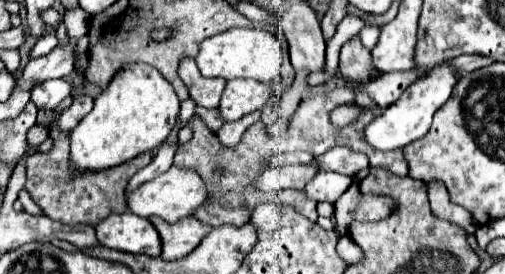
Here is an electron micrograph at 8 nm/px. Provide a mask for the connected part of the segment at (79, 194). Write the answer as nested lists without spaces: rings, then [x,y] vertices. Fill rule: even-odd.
[[[67,96],[55,108],[55,116],[49,124],[49,138],[53,140],[53,148],[45,154],[33,154],[27,158],[25,188],[29,190],[35,204],[43,210],[43,214],[49,216],[51,220],[59,220],[63,224],[95,226],[101,220],[105,220],[109,214],[119,214],[119,212],[127,210],[127,202],[125,202],[127,182],[137,170],[141,170],[143,166],[147,166],[151,162],[151,154],[149,152],[139,154],[139,158],[133,158],[131,162],[125,162],[123,166],[113,166],[111,170],[101,170],[99,174],[75,174],[75,170],[71,170],[71,162],[69,162],[69,134],[65,130],[59,130],[59,126],[57,126],[57,116],[71,102],[73,102],[73,96]]]

